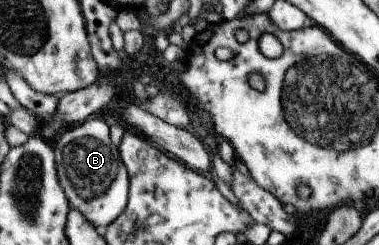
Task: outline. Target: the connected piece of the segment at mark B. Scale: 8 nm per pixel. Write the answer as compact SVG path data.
M96 115L81 125L69 128L55 144L58 176L69 205L80 209L80 213L99 229L107 229L125 213L131 189L129 171L122 160L119 145L114 145L110 139L108 123Z

